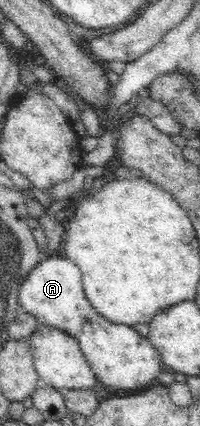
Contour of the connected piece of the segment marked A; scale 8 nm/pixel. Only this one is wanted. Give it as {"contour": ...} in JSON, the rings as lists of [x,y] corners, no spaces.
{"contour":[[[45,256],[21,285],[18,301],[20,309],[33,314],[39,325],[55,327],[75,337],[98,382],[103,382],[105,386],[111,386],[115,390],[133,390],[140,386],[145,388],[153,384],[153,380],[156,382],[157,377],[165,370],[161,355],[148,337],[139,335],[132,326],[109,321],[93,309],[84,292],[81,270],[64,256]]]}

